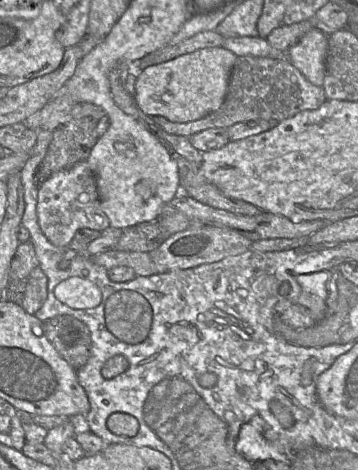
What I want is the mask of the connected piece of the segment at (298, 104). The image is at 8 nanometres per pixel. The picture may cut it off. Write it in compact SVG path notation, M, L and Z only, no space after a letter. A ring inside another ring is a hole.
M240 56L231 75L227 95L222 106L207 116L186 123L169 121L162 116L153 116L153 121L164 131L173 135L189 137L210 128L227 128L240 122L263 119L281 122L295 114L318 109L327 100L323 86L316 86L286 59Z

